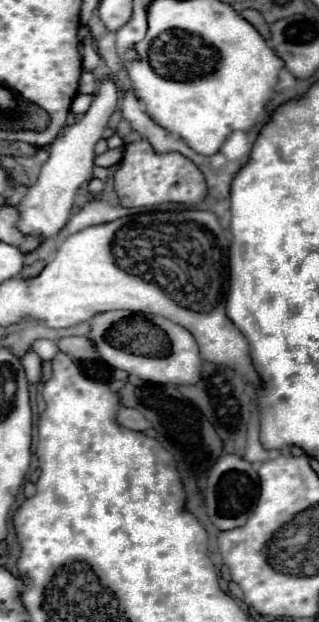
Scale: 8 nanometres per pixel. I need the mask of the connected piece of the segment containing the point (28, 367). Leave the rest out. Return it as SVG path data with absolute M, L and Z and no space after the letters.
M26 352L20 360L22 360L22 366L24 366L28 382L36 384L40 380L40 364L42 364L42 360L34 352Z

